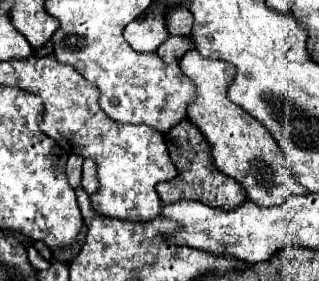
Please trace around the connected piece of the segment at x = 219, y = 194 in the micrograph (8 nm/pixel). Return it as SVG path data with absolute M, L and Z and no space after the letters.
M184 119L174 129L170 129L164 137L166 137L166 145L168 145L170 157L172 157L174 165L180 171L172 181L160 183L156 187L156 191L158 191L158 195L160 195L160 199L162 199L164 205L176 203L180 199L188 199L188 201L200 201L204 205L218 207L218 209L224 209L224 211L232 211L240 203L246 201L246 193L240 187L240 183L236 179L232 179L232 177L220 173L214 167L212 157L210 157L210 147L208 147L204 135L188 119Z

